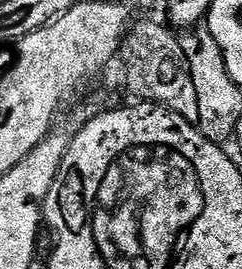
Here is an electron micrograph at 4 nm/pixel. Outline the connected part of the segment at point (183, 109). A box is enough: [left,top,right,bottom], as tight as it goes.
[120,21,197,124]

